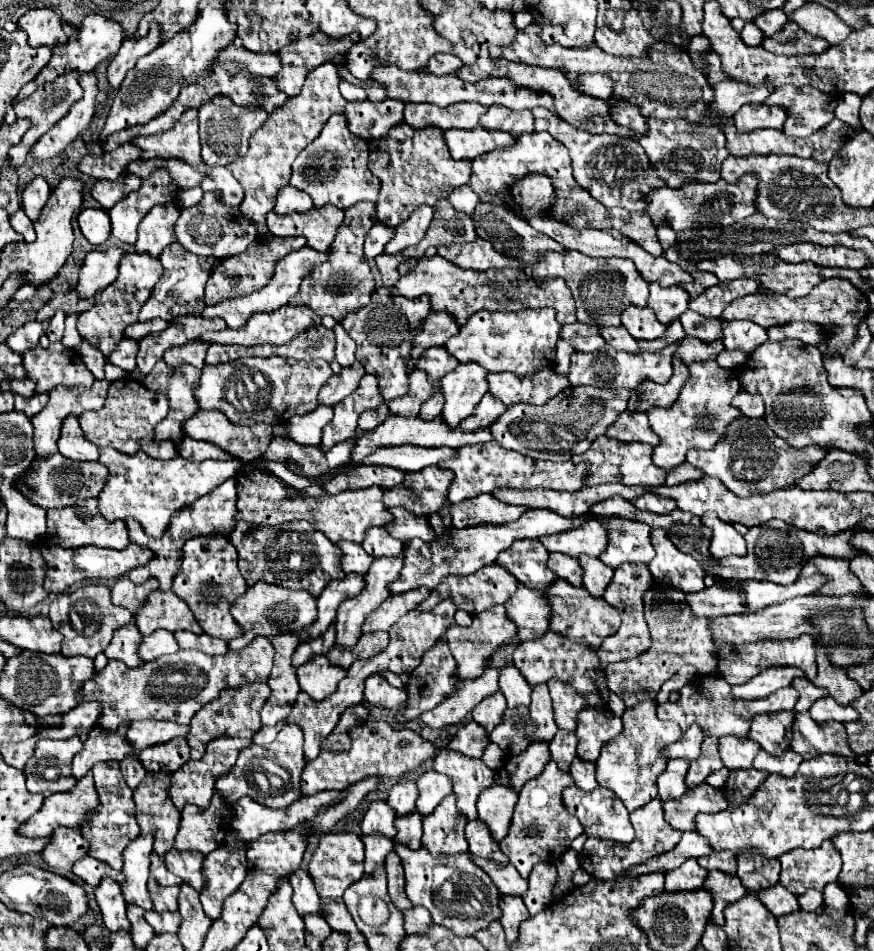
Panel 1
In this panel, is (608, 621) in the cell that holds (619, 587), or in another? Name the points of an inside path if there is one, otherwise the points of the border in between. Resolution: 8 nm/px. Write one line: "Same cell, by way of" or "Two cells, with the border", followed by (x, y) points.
Two cells, with the border (596, 651), (607, 637), (618, 631), (621, 624), (619, 612), (603, 599)

